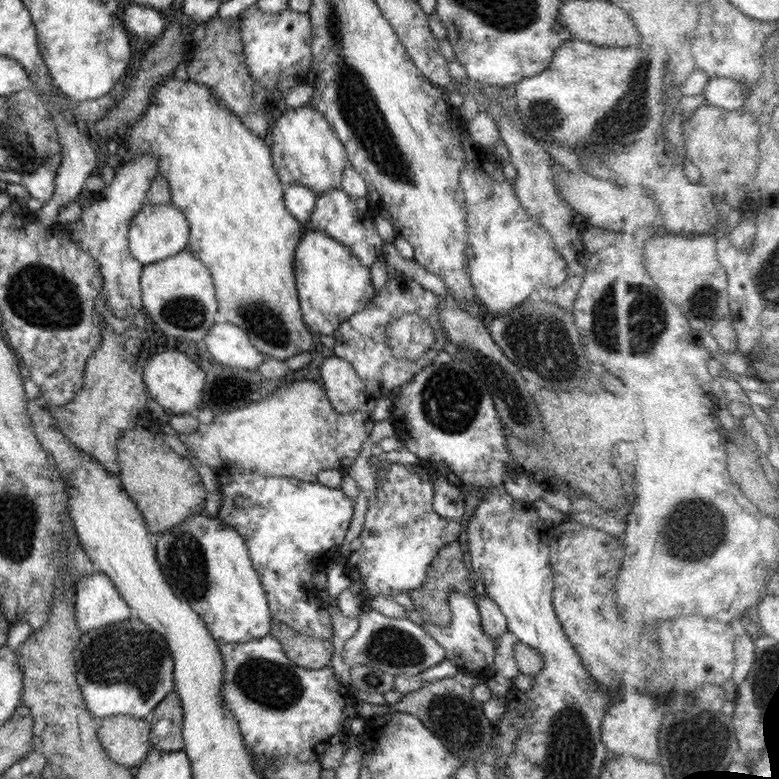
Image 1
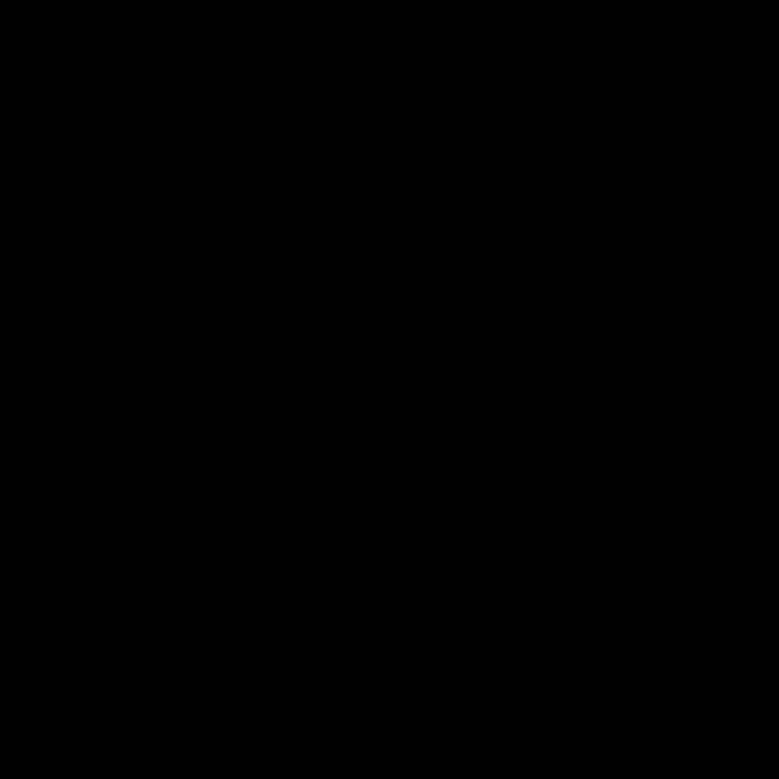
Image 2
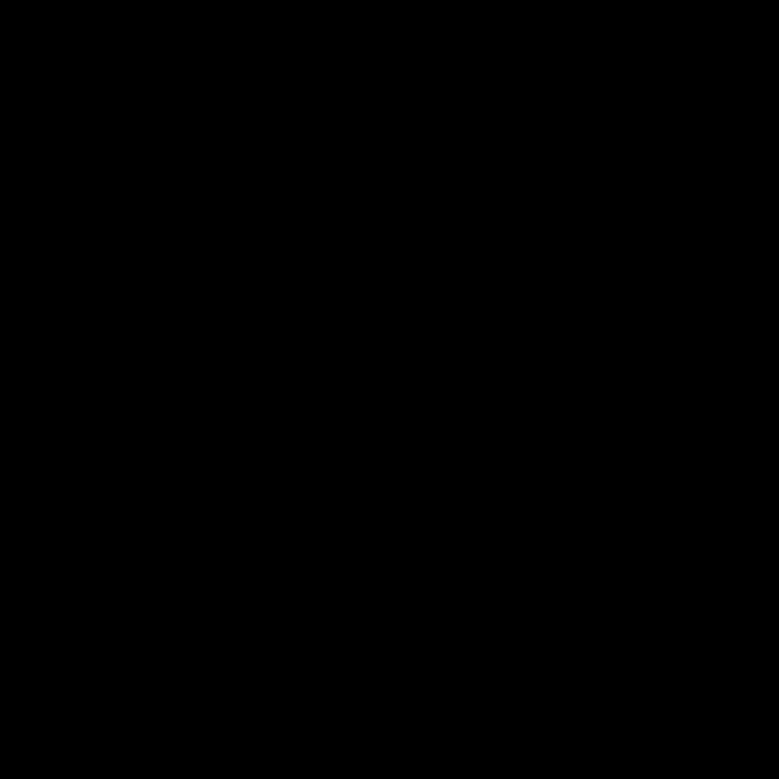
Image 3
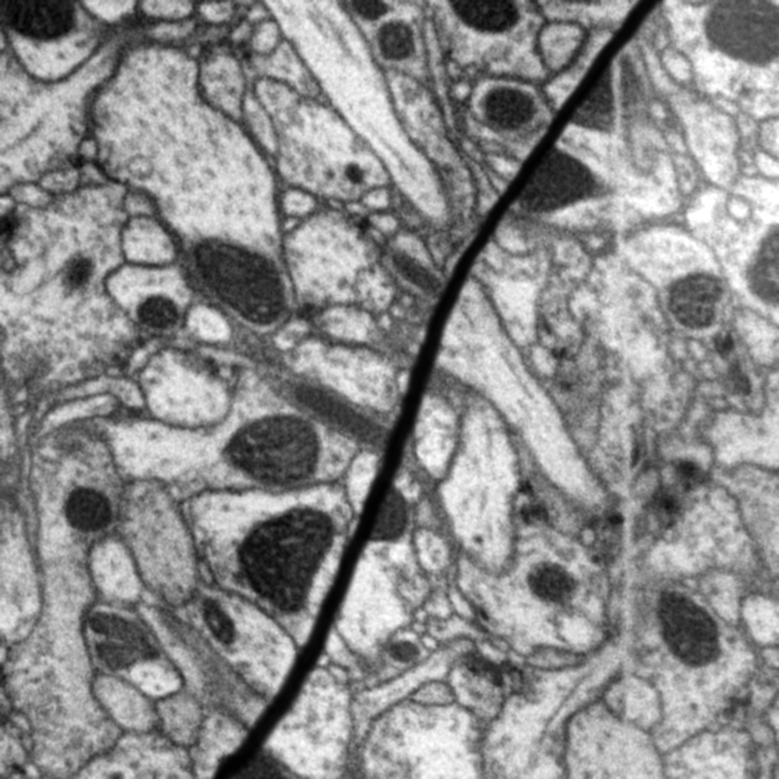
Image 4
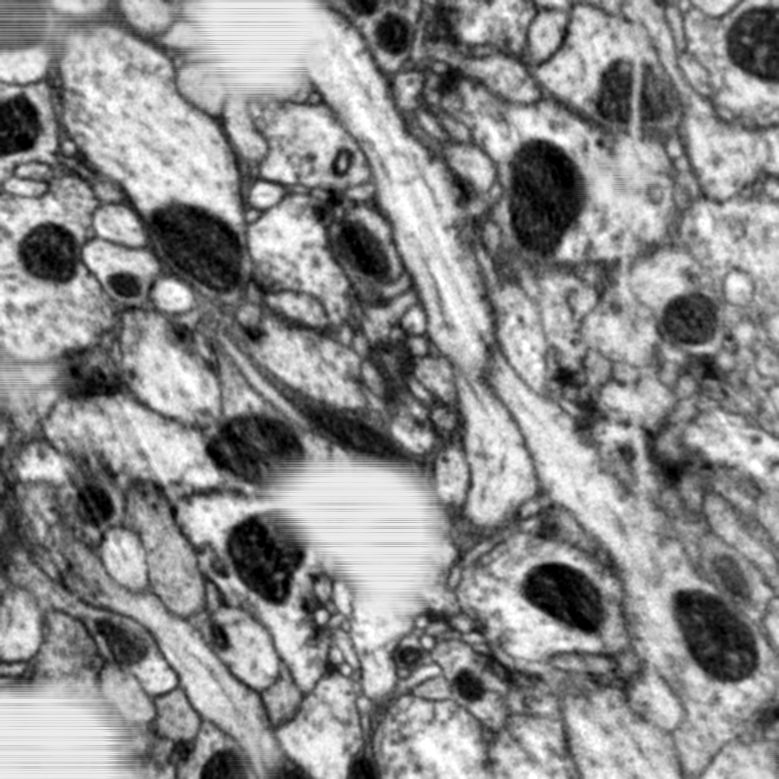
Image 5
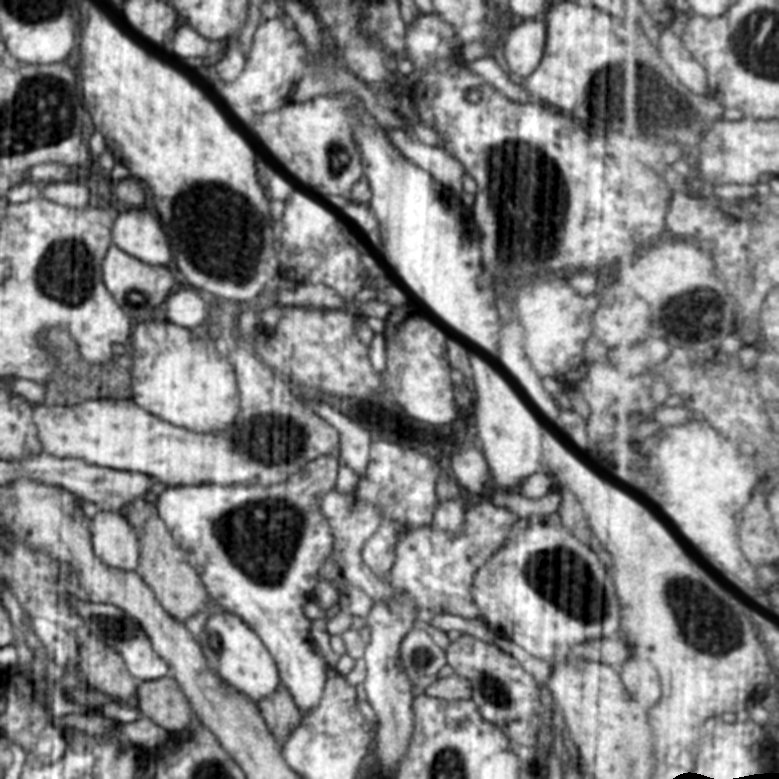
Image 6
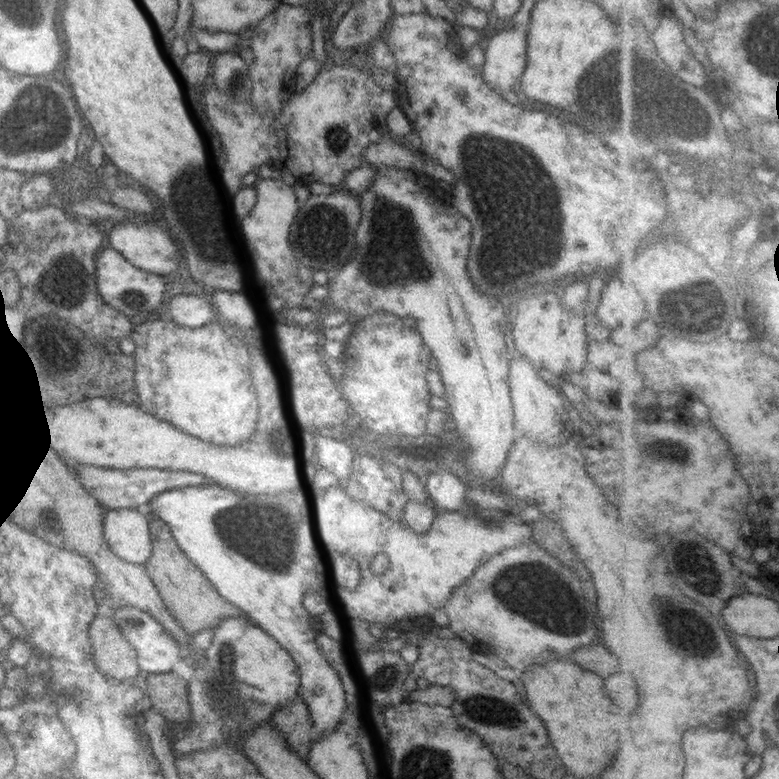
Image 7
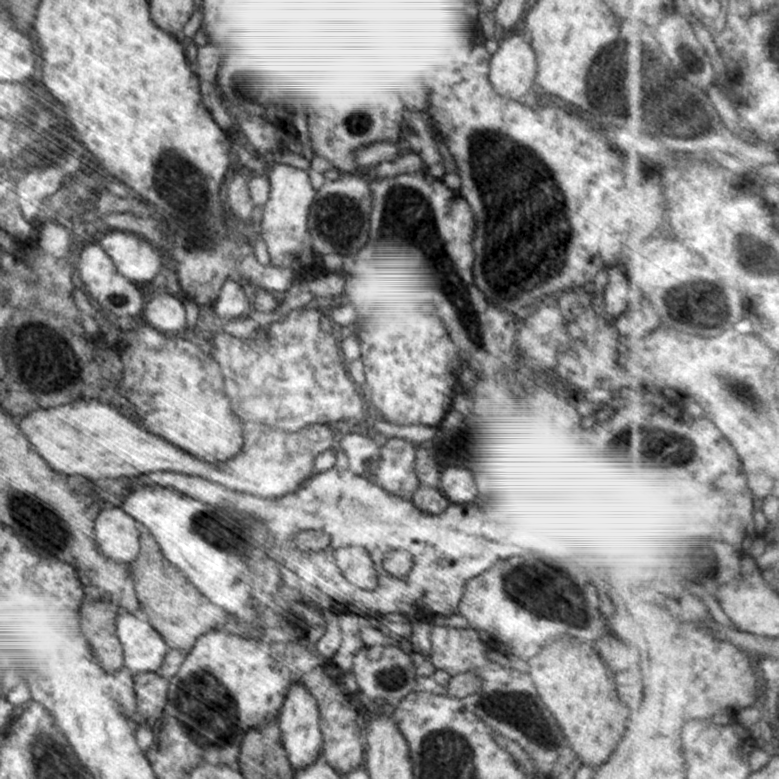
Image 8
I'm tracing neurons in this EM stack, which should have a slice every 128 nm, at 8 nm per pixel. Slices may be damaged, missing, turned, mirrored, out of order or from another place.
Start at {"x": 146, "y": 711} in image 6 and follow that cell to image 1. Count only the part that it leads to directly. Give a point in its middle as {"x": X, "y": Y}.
{"x": 166, "y": 728}

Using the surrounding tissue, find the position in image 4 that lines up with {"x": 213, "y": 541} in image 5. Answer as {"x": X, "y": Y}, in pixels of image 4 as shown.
{"x": 214, "y": 539}

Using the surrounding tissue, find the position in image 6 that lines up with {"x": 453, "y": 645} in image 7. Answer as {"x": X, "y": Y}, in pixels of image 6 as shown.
{"x": 476, "y": 632}

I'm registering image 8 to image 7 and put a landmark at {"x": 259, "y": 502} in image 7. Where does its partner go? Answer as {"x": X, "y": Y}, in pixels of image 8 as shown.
{"x": 245, "y": 507}

